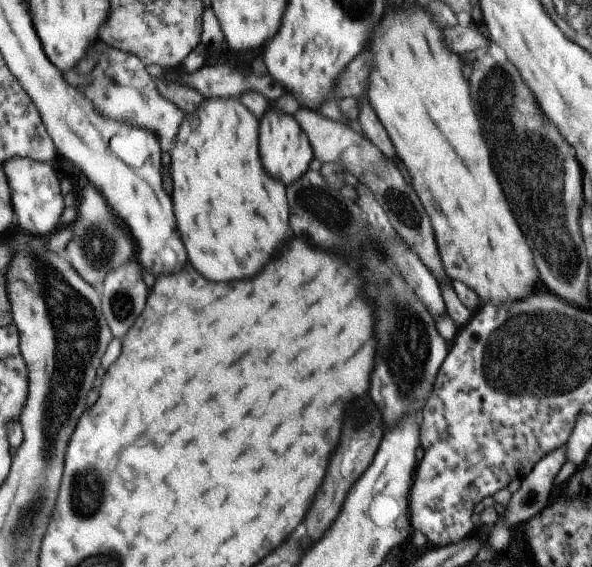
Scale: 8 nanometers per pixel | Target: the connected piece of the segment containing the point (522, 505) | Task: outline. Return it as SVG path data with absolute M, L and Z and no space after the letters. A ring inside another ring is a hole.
M563 444L542 457L533 466L531 473L520 479L521 485L511 494L503 513L508 529L522 525L549 504L553 481L567 461L567 448Z

